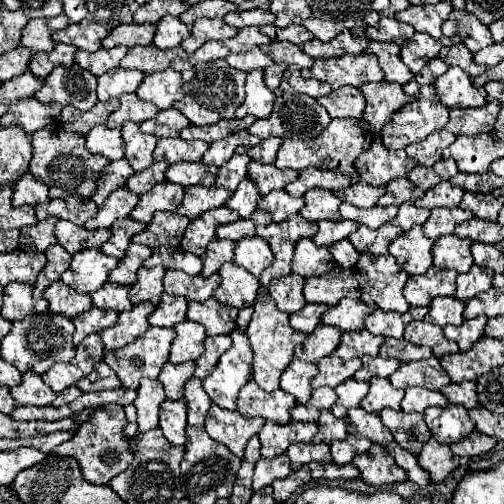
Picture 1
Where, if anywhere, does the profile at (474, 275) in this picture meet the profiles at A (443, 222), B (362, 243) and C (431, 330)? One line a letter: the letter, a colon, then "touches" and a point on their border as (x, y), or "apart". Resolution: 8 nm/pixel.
A: apart
B: apart
C: apart

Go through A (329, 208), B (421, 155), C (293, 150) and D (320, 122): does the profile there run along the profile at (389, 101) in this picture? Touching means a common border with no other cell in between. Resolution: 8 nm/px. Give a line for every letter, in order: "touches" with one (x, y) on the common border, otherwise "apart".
A: apart
B: apart
C: touches (369, 126)
D: apart

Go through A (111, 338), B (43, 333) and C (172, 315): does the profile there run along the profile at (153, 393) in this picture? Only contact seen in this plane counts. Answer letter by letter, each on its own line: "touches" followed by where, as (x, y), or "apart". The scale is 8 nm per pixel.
A: apart
B: apart
C: apart

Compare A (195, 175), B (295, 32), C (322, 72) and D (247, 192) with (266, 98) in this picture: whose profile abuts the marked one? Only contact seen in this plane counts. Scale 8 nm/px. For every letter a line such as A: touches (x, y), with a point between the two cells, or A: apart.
A: apart
B: apart
C: apart
D: apart

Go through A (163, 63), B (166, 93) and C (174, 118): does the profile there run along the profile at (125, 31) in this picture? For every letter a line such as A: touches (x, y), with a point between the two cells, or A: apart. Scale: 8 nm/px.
A: touches (140, 45)
B: apart
C: apart

